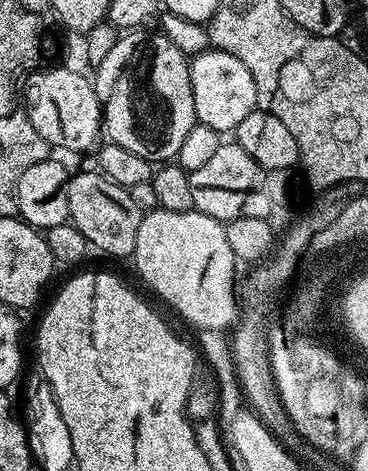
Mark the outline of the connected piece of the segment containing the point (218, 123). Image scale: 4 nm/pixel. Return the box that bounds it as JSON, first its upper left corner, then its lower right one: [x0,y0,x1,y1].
[190,51,257,134]

